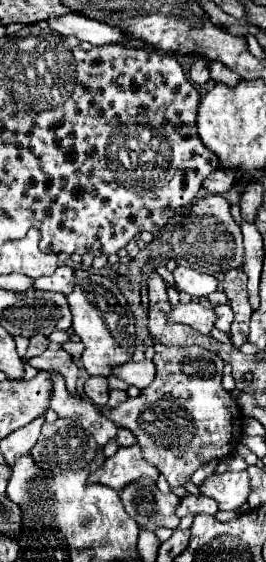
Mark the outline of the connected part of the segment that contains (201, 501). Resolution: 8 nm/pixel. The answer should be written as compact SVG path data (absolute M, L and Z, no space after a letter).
M185 494L185 496L181 498L179 506L177 506L177 516L183 518L183 516L187 516L187 514L203 514L203 512L215 516L217 510L219 510L219 508L217 508L217 502L215 502L213 498L203 496L203 494L199 494L199 496L195 496L195 494Z

